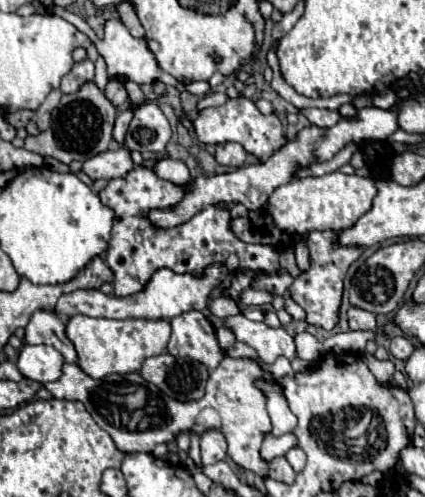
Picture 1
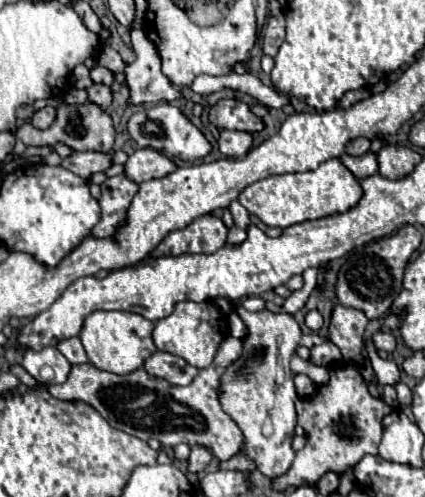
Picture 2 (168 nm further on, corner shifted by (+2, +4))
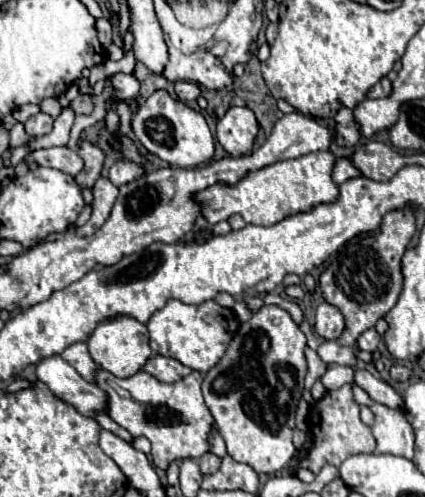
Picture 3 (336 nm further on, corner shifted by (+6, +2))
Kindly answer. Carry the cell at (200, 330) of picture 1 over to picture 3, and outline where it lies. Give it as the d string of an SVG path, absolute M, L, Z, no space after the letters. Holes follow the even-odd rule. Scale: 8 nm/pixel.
M169 299L163 309L151 315L147 329L151 337L151 349L155 353L173 357L185 367L191 367L199 373L207 373L225 355L233 335L239 329L239 319L231 309L221 307L215 301L205 301L201 305L185 305L177 299Z

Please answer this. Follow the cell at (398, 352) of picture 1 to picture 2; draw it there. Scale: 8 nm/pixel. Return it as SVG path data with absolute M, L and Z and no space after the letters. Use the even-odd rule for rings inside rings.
M377 331L373 335L373 343L377 349L383 349L387 353L393 353L397 349L397 339L391 335L391 333L383 333L383 331Z

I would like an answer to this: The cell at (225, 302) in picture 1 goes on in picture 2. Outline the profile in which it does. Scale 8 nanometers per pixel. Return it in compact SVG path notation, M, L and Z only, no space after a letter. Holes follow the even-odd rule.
M217 297L213 303L223 313L235 311L249 329L249 335L243 339L243 355L225 371L221 379L221 405L241 427L245 435L245 455L255 461L257 469L267 477L285 475L295 459L291 437L297 423L297 391L289 359L299 345L315 345L315 335L303 335L291 315L271 313L267 309L249 313L243 305L233 307L225 297Z

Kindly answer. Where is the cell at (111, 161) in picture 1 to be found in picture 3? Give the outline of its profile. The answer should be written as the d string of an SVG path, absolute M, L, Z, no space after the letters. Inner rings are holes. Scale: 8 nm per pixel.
M49 147L49 149L29 151L23 157L23 161L37 163L39 167L53 167L67 175L77 175L77 171L81 171L81 167L83 167L81 157L75 151L71 151L69 147Z

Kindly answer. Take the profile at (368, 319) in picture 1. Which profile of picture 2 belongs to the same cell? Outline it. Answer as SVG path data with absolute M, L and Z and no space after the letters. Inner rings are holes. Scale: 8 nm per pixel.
M335 305L333 315L331 315L331 325L329 325L329 339L335 343L343 355L345 363L361 365L363 355L363 333L367 327L369 319L365 317L363 311L345 307L345 305Z

